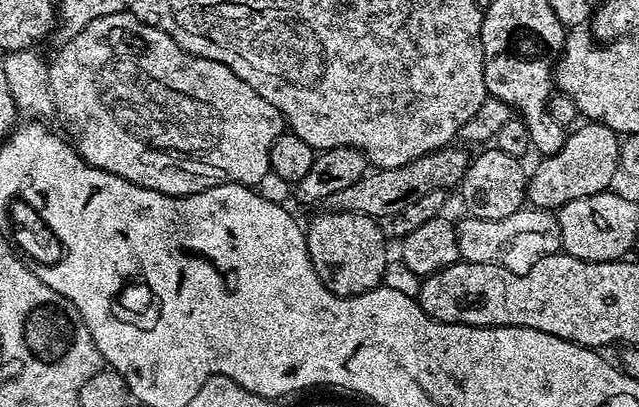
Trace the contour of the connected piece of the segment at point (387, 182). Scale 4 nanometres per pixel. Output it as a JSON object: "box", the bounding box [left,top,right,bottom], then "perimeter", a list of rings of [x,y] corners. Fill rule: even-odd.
{"box":[323,144,471,220],"perimeter":[[[450,144],[432,150],[430,154],[419,156],[399,168],[379,170],[370,169],[362,178],[355,180],[355,184],[335,192],[335,196],[327,196],[323,203],[326,211],[338,210],[362,214],[368,218],[389,220],[401,213],[407,204],[419,200],[419,196],[427,196],[436,190],[449,192],[449,189],[460,187],[463,176],[467,172],[471,161],[471,154],[464,150],[464,145]],[[386,218],[386,219],[385,219]]]}

